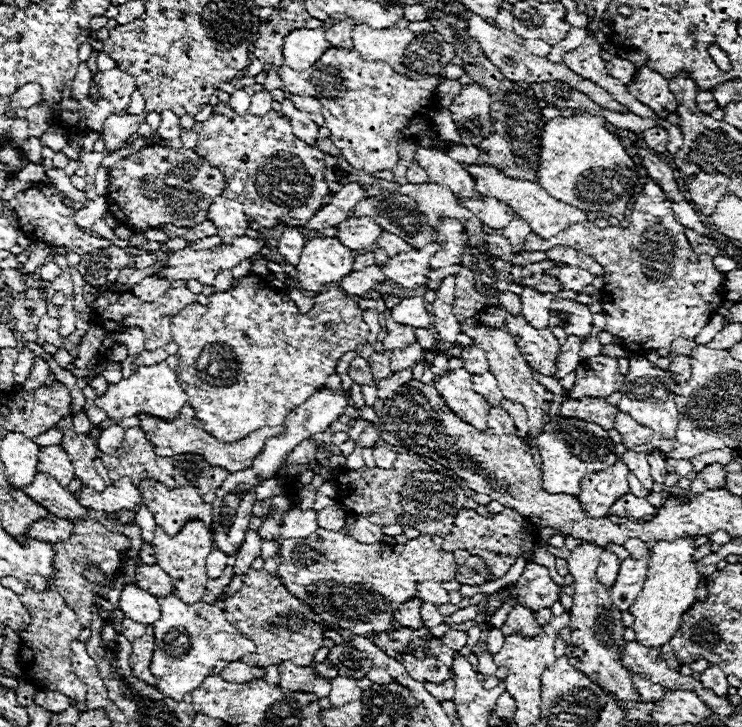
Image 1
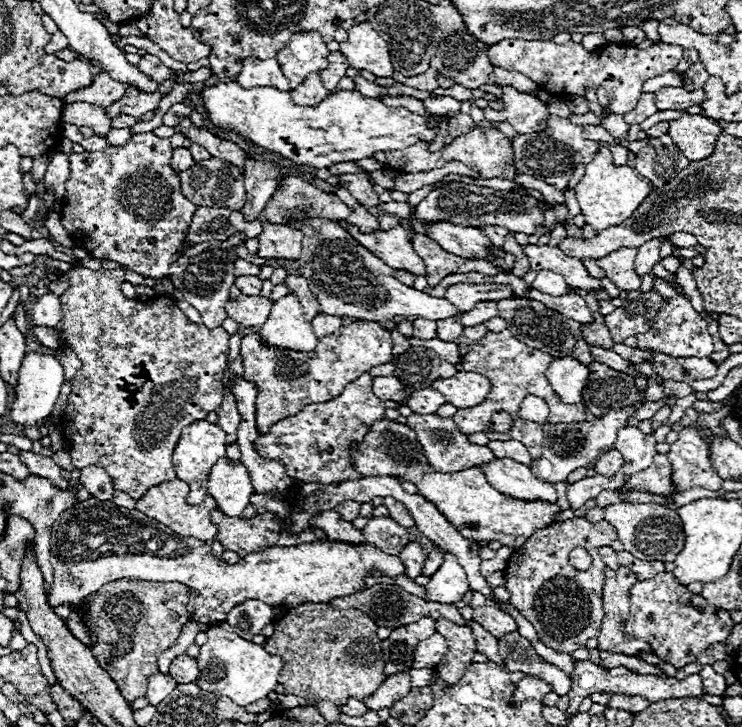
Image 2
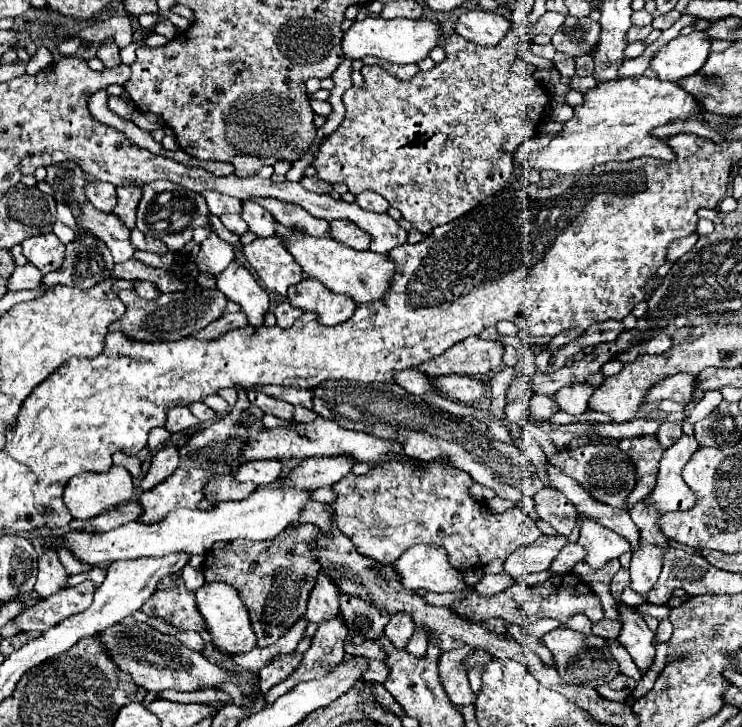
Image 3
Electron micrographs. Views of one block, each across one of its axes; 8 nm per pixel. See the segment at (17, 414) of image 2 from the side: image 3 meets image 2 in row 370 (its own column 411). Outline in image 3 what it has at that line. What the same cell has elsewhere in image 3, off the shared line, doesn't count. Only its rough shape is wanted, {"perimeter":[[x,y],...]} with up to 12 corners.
{"perimeter":[[364,18],[344,34],[344,56],[418,64],[440,22]]}

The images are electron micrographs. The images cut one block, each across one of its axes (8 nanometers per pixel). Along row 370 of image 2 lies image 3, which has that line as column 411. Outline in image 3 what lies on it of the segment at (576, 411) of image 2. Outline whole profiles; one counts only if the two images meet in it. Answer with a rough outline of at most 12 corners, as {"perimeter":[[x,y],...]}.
{"perimeter":[[389,461],[332,486],[356,550],[442,546],[466,572],[542,536],[482,514],[468,472]]}

